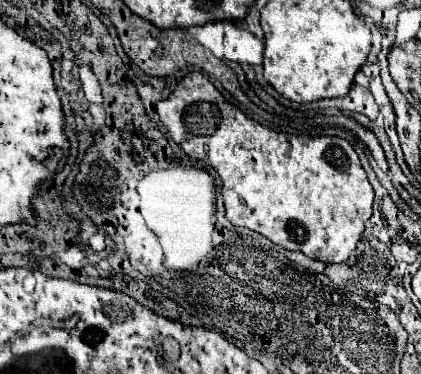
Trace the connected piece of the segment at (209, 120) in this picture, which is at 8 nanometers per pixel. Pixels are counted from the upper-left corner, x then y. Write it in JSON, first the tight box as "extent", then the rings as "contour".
{"extent":[157,73,373,263],"contour":[[[189,73],[177,89],[157,105],[161,123],[169,129],[175,143],[193,159],[201,159],[223,181],[223,201],[227,219],[233,225],[247,227],[275,241],[289,251],[299,251],[323,263],[343,263],[355,249],[365,221],[373,213],[373,187],[361,167],[361,161],[349,141],[341,137],[287,135],[263,127],[247,117],[213,87],[201,73]]]}

